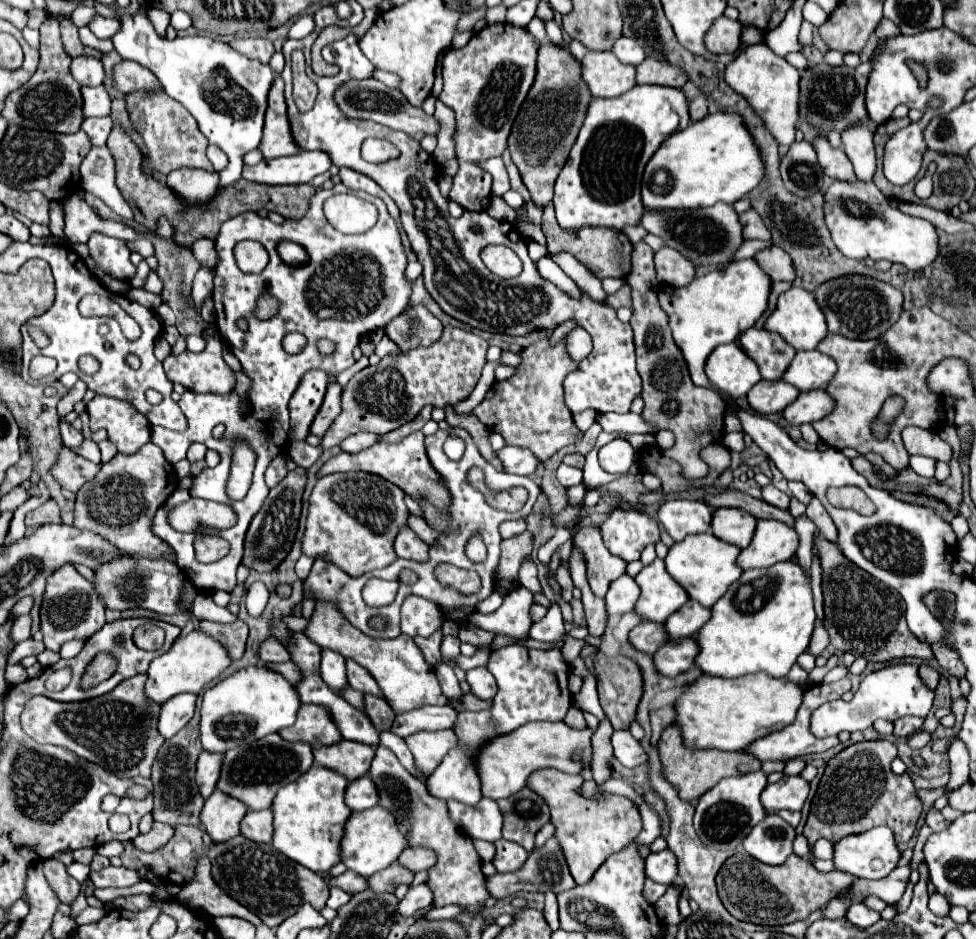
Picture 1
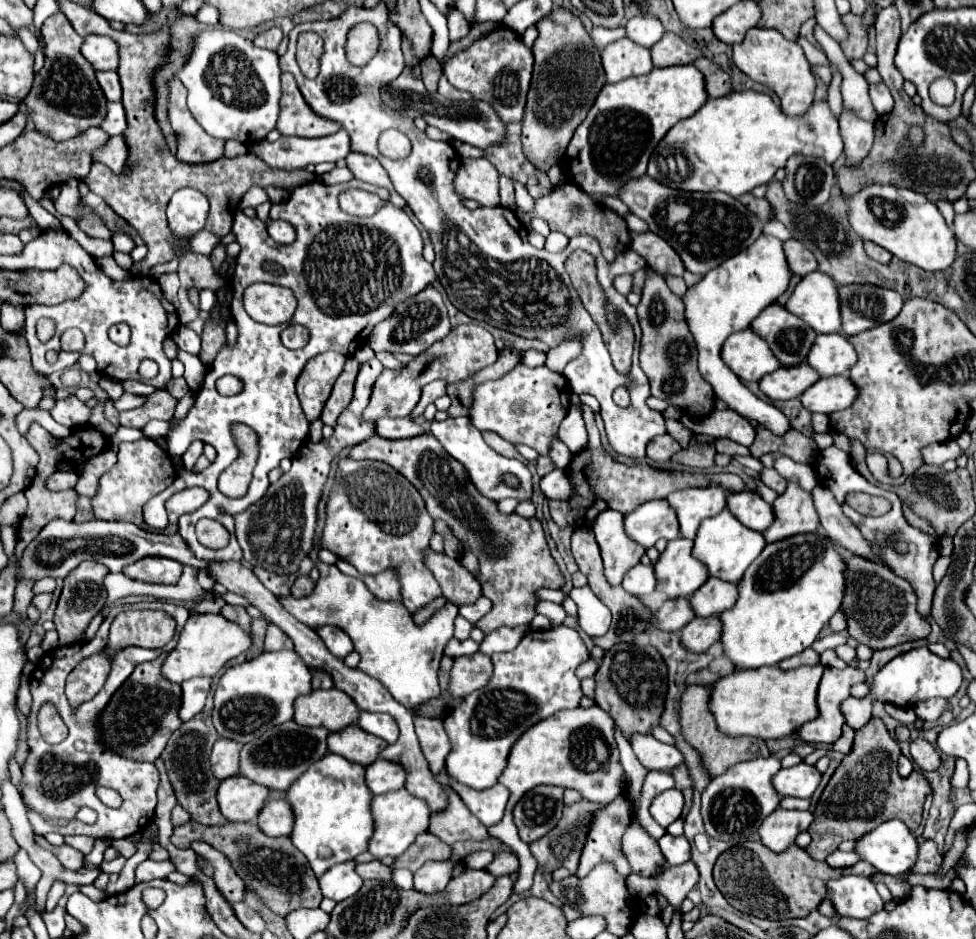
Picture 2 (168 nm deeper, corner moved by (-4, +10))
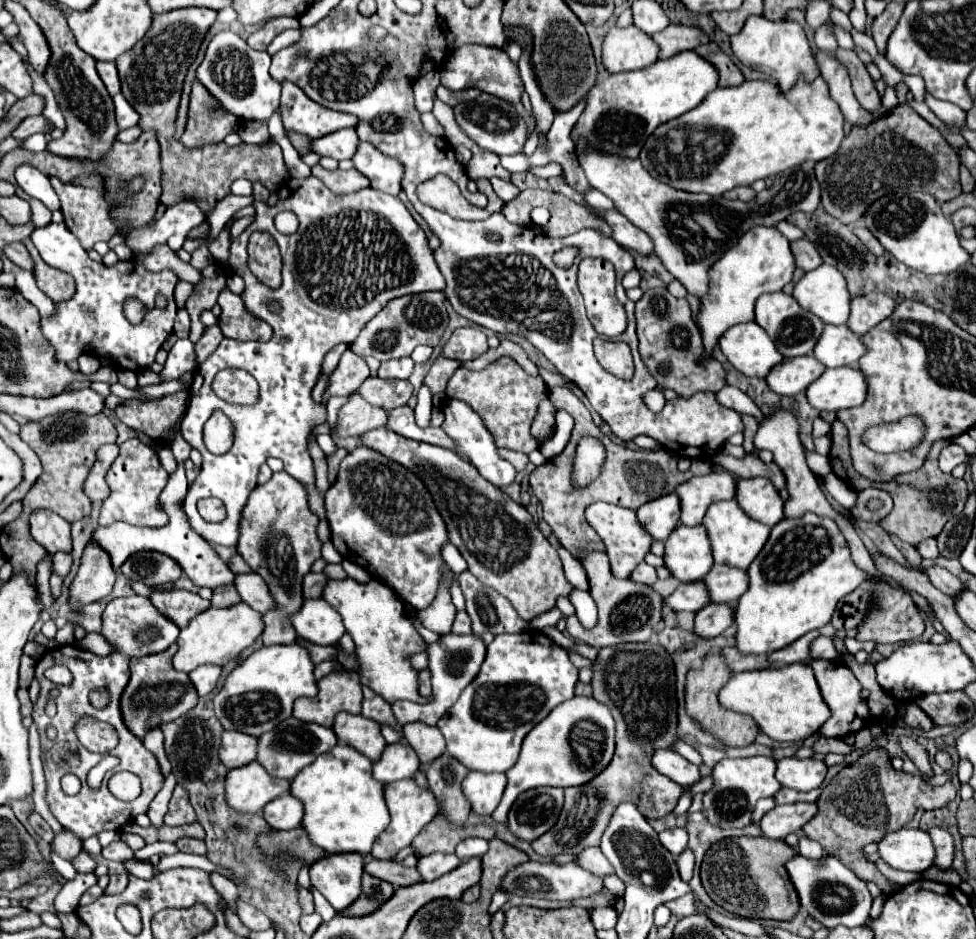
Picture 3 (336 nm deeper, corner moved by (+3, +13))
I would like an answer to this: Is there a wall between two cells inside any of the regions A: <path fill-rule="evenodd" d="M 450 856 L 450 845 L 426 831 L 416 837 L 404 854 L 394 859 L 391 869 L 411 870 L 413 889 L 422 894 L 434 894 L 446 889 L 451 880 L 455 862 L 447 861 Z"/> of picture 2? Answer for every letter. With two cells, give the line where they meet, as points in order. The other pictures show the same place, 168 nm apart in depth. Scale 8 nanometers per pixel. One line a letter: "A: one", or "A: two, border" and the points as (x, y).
A: two, border (446, 861), (428, 860), (413, 872)

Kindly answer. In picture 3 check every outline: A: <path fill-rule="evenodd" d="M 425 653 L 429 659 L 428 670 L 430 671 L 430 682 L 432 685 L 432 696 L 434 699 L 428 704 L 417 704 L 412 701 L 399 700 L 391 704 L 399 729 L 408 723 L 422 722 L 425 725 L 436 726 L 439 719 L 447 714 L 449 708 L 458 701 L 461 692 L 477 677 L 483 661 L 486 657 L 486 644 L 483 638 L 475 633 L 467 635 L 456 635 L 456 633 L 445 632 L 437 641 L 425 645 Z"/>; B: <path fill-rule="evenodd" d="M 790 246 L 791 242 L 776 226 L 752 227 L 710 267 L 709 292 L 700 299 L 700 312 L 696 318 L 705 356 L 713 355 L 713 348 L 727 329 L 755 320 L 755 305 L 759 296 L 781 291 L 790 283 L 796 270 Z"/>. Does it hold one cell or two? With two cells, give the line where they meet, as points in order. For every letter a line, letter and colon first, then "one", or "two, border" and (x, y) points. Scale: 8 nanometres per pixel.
A: one
B: one

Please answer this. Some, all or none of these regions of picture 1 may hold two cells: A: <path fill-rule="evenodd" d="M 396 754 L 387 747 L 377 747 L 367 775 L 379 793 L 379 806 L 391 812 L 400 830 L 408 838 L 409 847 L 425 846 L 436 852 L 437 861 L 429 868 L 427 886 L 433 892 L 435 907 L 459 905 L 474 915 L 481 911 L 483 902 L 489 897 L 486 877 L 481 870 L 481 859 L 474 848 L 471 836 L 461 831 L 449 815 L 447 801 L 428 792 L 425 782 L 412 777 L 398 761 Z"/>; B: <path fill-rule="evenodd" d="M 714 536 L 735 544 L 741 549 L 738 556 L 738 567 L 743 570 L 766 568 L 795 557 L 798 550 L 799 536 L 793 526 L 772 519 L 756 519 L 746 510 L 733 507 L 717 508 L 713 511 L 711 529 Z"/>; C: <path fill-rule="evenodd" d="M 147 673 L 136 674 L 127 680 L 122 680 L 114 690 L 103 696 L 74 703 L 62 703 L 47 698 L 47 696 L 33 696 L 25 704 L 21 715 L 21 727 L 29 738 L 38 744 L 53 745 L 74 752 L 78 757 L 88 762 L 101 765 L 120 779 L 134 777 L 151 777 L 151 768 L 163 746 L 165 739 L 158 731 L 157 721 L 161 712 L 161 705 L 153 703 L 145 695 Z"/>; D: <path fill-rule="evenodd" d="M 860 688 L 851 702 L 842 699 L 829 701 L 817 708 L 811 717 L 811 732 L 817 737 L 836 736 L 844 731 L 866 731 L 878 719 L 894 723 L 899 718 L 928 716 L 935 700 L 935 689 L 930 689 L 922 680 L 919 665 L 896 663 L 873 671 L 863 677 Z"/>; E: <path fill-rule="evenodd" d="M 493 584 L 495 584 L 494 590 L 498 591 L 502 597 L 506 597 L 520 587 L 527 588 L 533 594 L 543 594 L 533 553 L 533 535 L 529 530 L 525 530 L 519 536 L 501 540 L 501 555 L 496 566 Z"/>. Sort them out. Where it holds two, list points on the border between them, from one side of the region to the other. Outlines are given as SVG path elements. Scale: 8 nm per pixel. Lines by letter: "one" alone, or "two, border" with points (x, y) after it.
A: one
B: two, border (757, 519), (755, 530), (748, 545), (741, 549)
C: one
D: one
E: two, border (533, 556), (529, 556), (519, 567), (518, 578), (521, 586)

